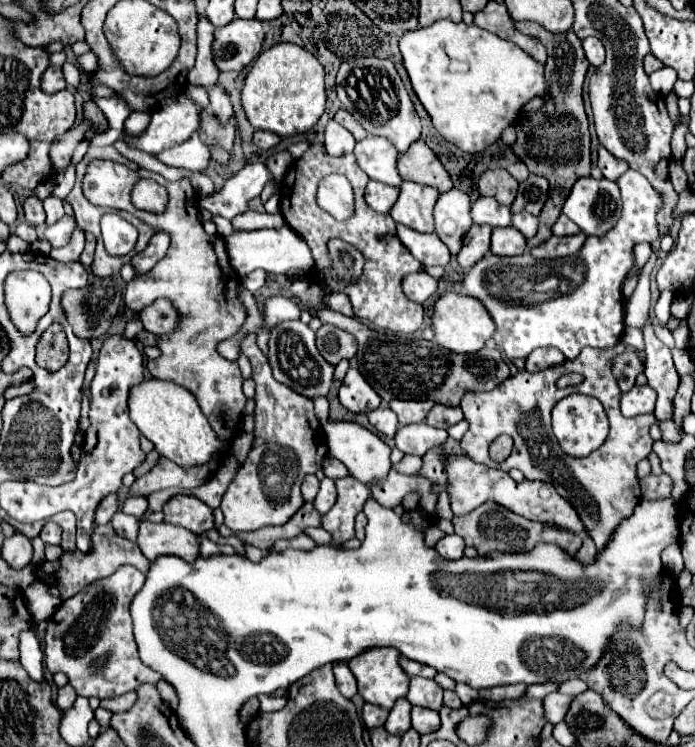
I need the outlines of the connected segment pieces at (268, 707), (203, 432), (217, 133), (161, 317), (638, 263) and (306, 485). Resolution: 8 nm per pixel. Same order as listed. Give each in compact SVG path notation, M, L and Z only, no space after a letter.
M259 695L257 699L261 701L263 711L277 711L277 709L281 709L287 703L285 697L273 697L273 695Z
M151 377L143 379L139 385L133 385L129 391L129 417L139 427L139 431L155 445L159 455L183 467L207 463L211 455L221 447L195 395L177 383Z
M203 111L201 115L201 131L205 135L205 143L207 145L221 145L225 151L231 153L231 147L233 147L233 133L235 133L235 127L229 123L225 129L217 125L215 117L211 117L207 111Z
M157 299L153 305L139 311L137 319L143 323L143 327L147 331L161 335L161 333L169 333L175 329L177 311L171 307L171 303L167 299Z
M649 243L637 244L633 249L635 267L633 267L633 271L629 271L627 277L639 277L641 271L643 271L643 267L645 267L645 263L647 263L649 257L651 257L651 253L653 253L653 251L651 251L651 245Z
M307 475L307 477L303 479L303 485L301 485L303 499L305 499L307 503L311 503L311 501L315 499L317 491L319 491L319 479L317 479L315 475Z

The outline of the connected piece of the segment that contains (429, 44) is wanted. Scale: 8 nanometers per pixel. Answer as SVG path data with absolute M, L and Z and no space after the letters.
M447 19L437 21L427 29L407 31L399 41L399 49L411 85L425 111L431 115L435 129L465 153L479 153L495 143L501 137L501 131L519 117L523 103L535 95L543 95L545 91L543 65L525 55L525 51L521 51L517 45L479 29L477 25L453 23Z

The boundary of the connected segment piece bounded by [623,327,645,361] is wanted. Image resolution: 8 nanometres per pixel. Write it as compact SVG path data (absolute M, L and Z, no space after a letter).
M627 327L625 333L623 333L623 341L631 347L635 347L637 355L641 357L641 361L645 361L645 347L643 347L643 333L641 329L635 329L635 327Z

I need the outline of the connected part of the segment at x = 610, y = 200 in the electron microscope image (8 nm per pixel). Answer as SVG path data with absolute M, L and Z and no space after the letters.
M581 177L577 179L577 183L573 185L565 205L563 205L563 213L579 225L579 229L587 235L605 235L611 227L617 225L617 219L621 215L621 195L619 195L619 187L613 181L607 179L593 179L593 177Z

